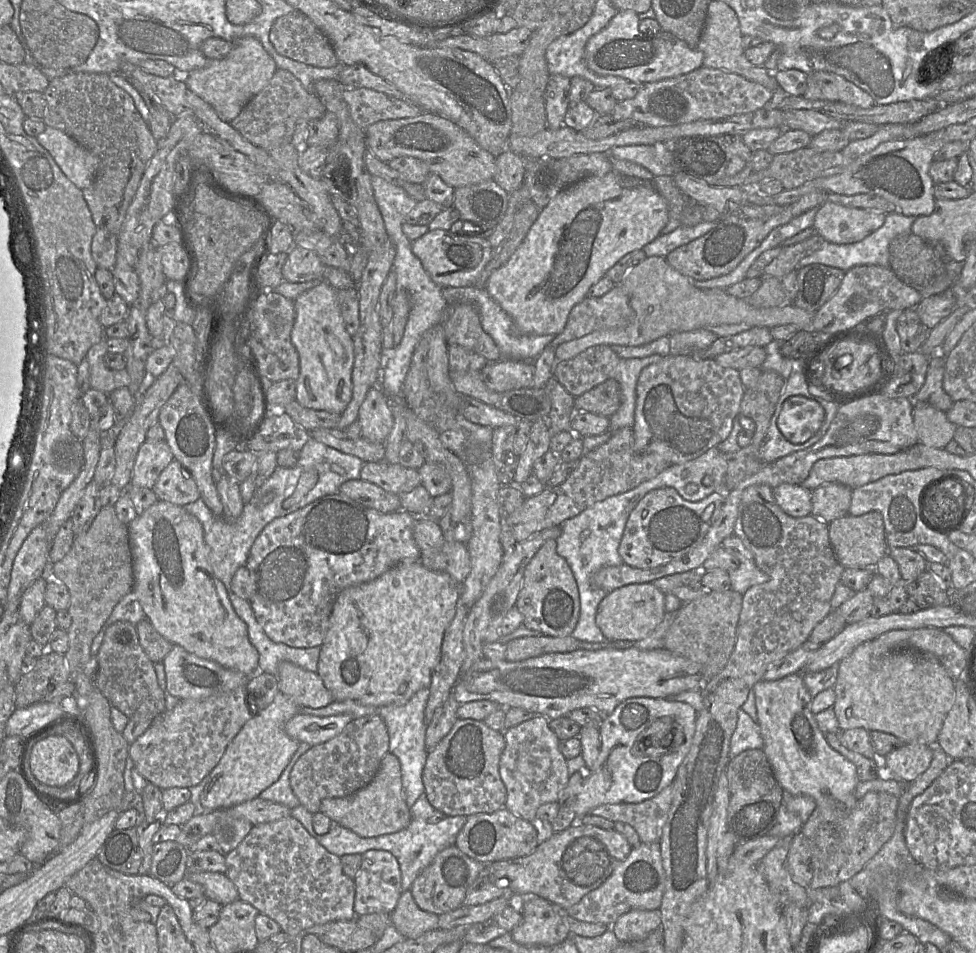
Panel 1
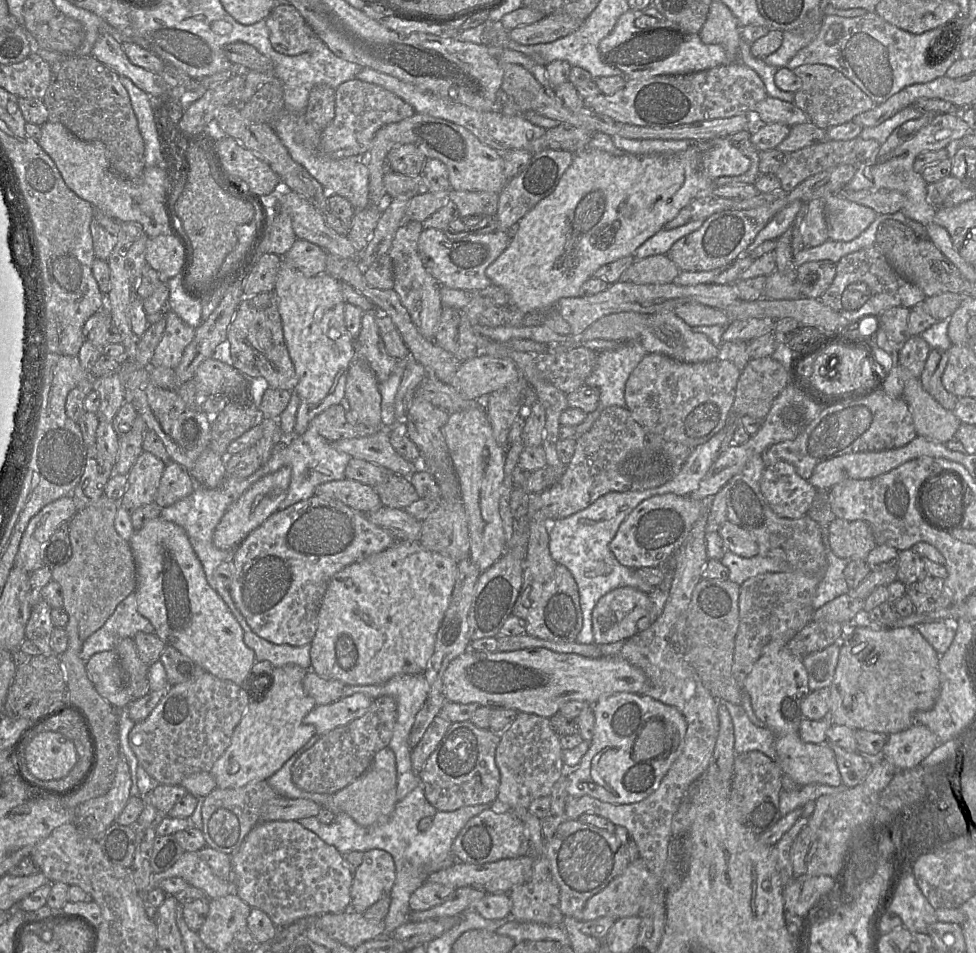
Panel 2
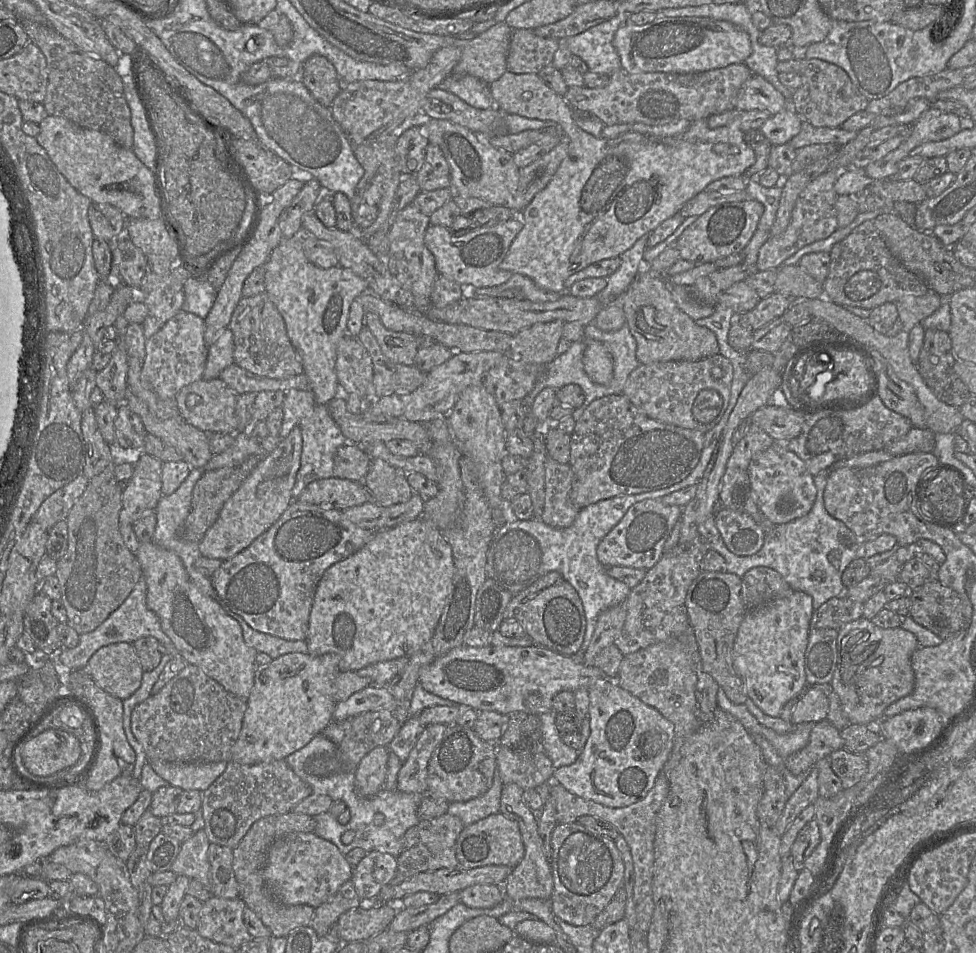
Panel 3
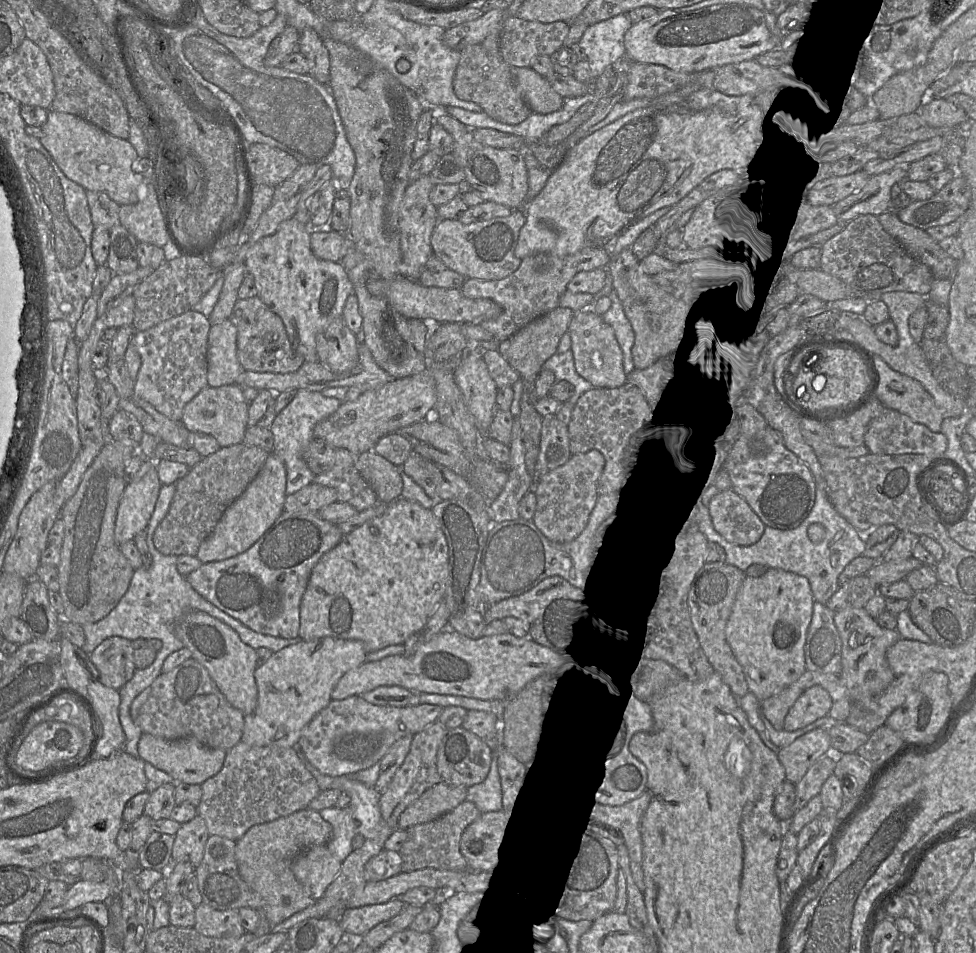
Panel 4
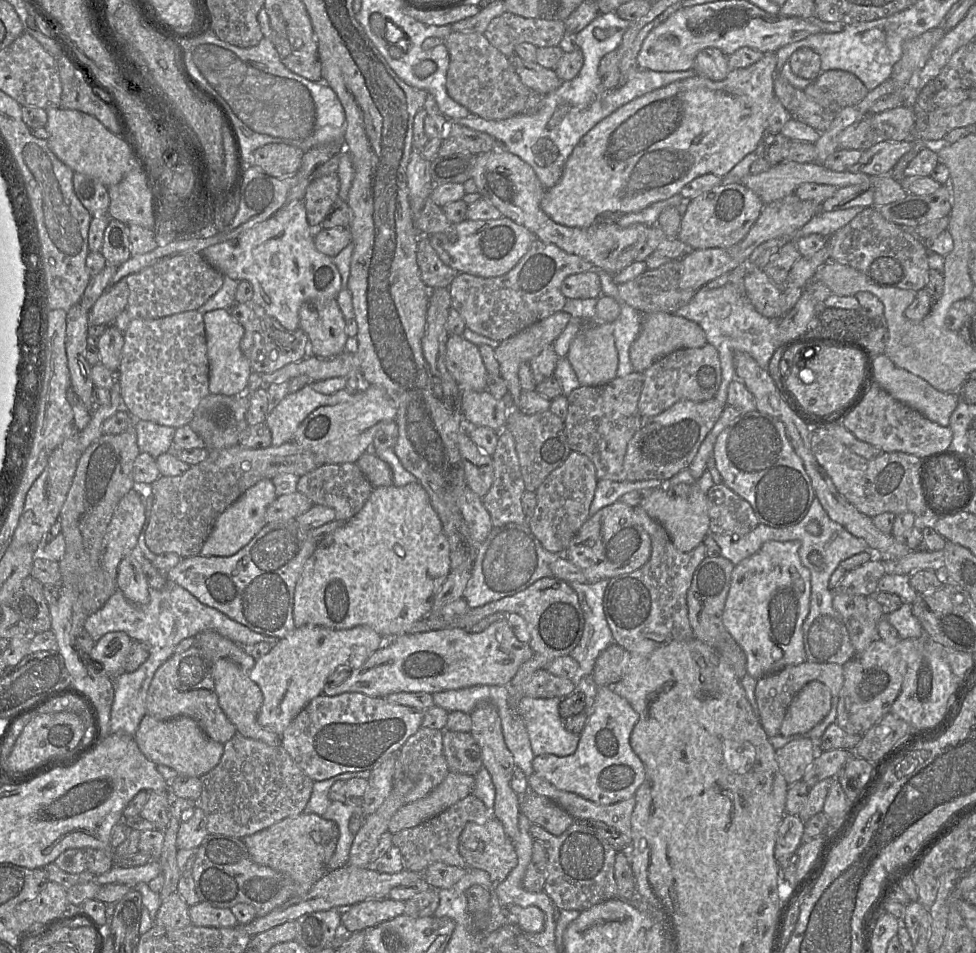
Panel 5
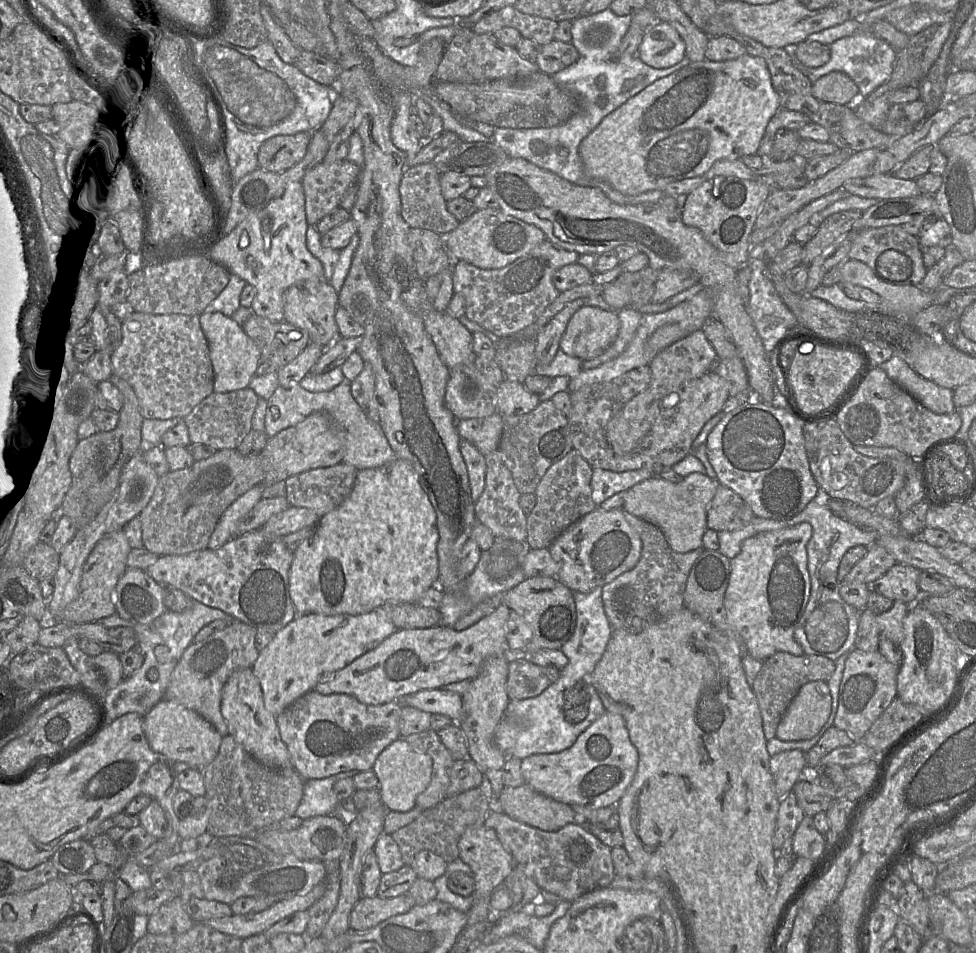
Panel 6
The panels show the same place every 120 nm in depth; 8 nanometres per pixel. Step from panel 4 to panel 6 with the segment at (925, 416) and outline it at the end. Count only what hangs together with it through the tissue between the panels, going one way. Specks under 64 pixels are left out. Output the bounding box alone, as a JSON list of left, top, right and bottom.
[878,354,956,414]

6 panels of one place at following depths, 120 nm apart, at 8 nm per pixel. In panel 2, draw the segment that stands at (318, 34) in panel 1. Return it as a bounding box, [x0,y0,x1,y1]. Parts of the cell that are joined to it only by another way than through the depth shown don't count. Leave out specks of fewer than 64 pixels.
[265,5,315,56]

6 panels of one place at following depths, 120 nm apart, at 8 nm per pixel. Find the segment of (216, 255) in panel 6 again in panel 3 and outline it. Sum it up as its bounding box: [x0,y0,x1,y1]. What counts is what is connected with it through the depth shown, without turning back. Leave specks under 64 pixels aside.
[265,230,368,404]

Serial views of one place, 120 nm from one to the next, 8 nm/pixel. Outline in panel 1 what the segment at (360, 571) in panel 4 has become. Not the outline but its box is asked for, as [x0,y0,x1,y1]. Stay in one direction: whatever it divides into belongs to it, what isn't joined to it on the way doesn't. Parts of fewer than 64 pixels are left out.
[317,561,460,706]

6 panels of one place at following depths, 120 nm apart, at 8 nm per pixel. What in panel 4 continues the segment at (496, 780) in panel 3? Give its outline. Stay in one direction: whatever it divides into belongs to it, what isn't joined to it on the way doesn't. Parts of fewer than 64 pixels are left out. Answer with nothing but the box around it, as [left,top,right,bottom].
[466,751,499,814]

